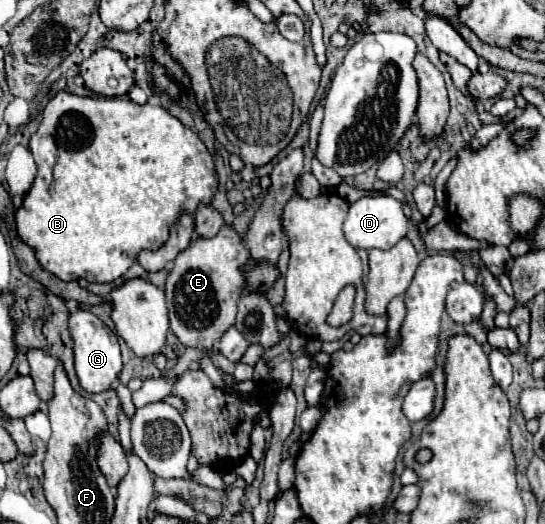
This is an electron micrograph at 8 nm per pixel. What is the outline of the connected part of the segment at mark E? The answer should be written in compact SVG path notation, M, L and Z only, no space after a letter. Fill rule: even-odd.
M228 223L222 225L216 237L196 237L184 251L178 253L178 257L174 259L174 269L166 277L166 305L168 305L170 329L186 347L210 351L212 345L220 341L220 337L234 325L238 299L242 297L242 289L246 281L242 269L244 265L248 265L248 259L250 253L244 247L242 237Z

